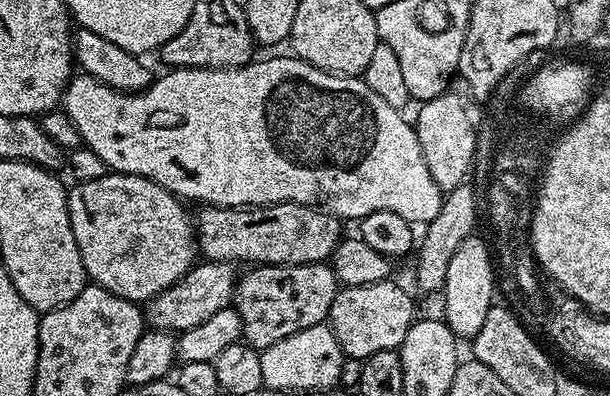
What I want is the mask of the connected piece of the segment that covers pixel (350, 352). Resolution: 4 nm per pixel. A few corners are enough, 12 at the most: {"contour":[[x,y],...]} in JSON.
{"contour":[[395,281],[340,286],[329,326],[346,358],[398,349],[416,318]]}

